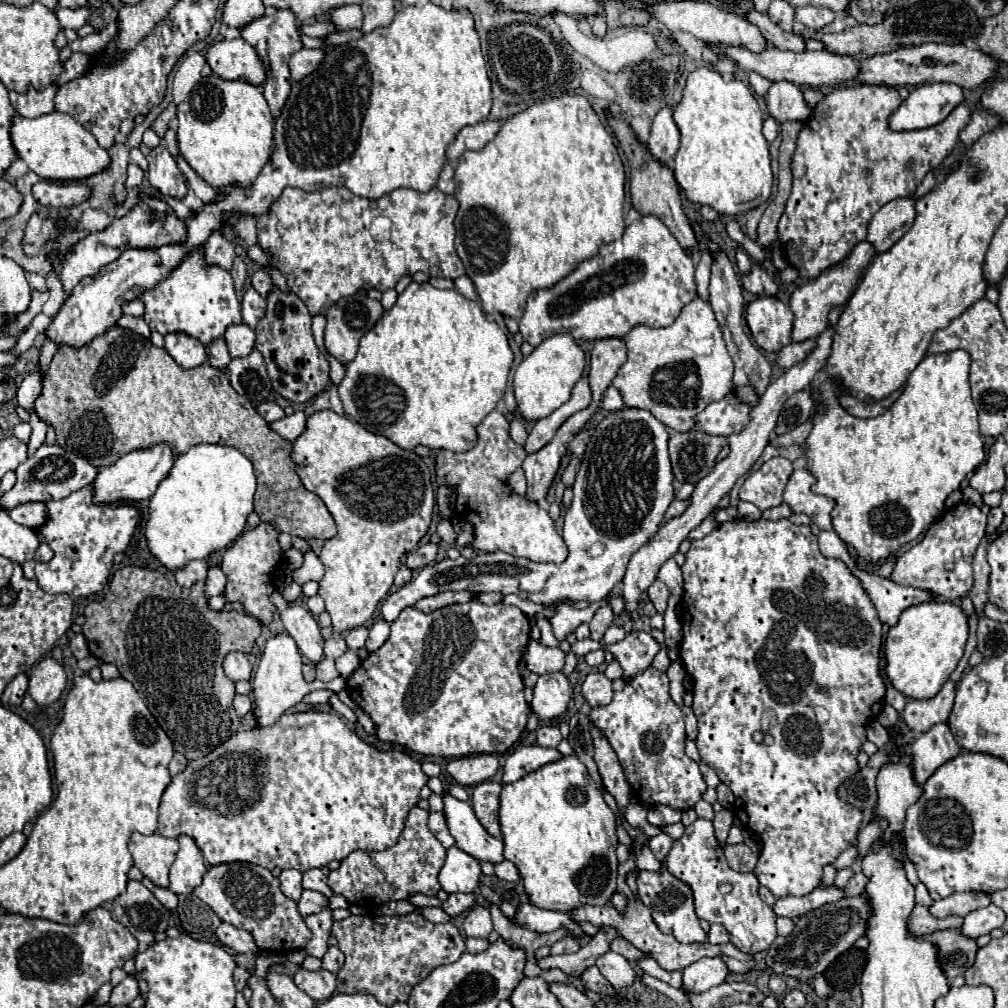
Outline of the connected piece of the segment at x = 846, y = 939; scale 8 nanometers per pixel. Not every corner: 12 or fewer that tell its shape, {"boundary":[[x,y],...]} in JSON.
{"boundary":[[864,898],[824,904],[766,954],[806,984],[864,936]]}

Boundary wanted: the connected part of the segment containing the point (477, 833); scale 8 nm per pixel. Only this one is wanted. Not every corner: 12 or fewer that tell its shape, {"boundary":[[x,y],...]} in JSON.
{"boundary":[[444,794],[450,834],[478,862],[500,864],[502,840],[484,830],[468,802]]}

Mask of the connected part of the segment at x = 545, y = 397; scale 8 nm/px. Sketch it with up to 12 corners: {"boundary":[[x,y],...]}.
{"boundary":[[572,334],[546,338],[514,372],[526,420],[550,416],[582,376]]}

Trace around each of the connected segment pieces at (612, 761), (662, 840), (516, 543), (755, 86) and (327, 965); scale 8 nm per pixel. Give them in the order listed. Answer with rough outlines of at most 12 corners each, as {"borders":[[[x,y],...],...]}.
{"borders":[[[594,726],[596,758],[604,788],[618,808],[630,804],[630,786],[608,740]],[[662,834],[650,838],[646,846],[656,860],[664,860],[672,838]],[[490,412],[466,452],[438,450],[472,548],[568,558],[554,520],[504,482],[526,452]],[[750,72],[750,86],[756,94],[764,96],[768,92],[770,80],[756,72]],[[330,946],[322,968],[336,974],[344,964],[338,946]]]}

